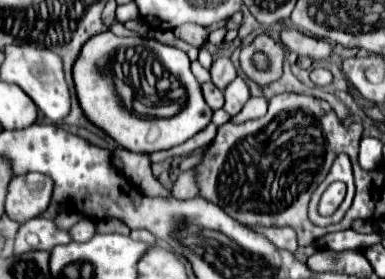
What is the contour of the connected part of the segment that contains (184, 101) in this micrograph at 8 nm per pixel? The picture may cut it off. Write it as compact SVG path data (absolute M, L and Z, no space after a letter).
M110 30L92 36L74 64L74 84L90 122L130 152L170 150L212 120L212 108L202 96L186 52L158 40L118 38Z

